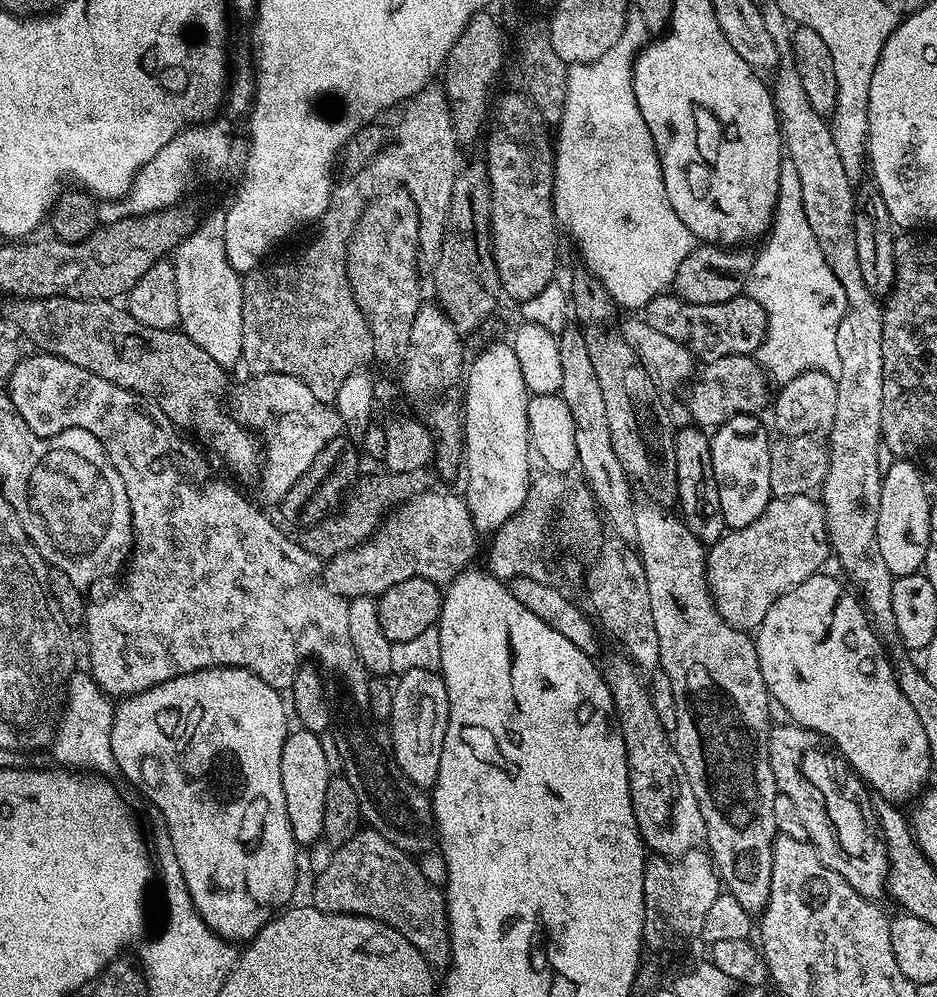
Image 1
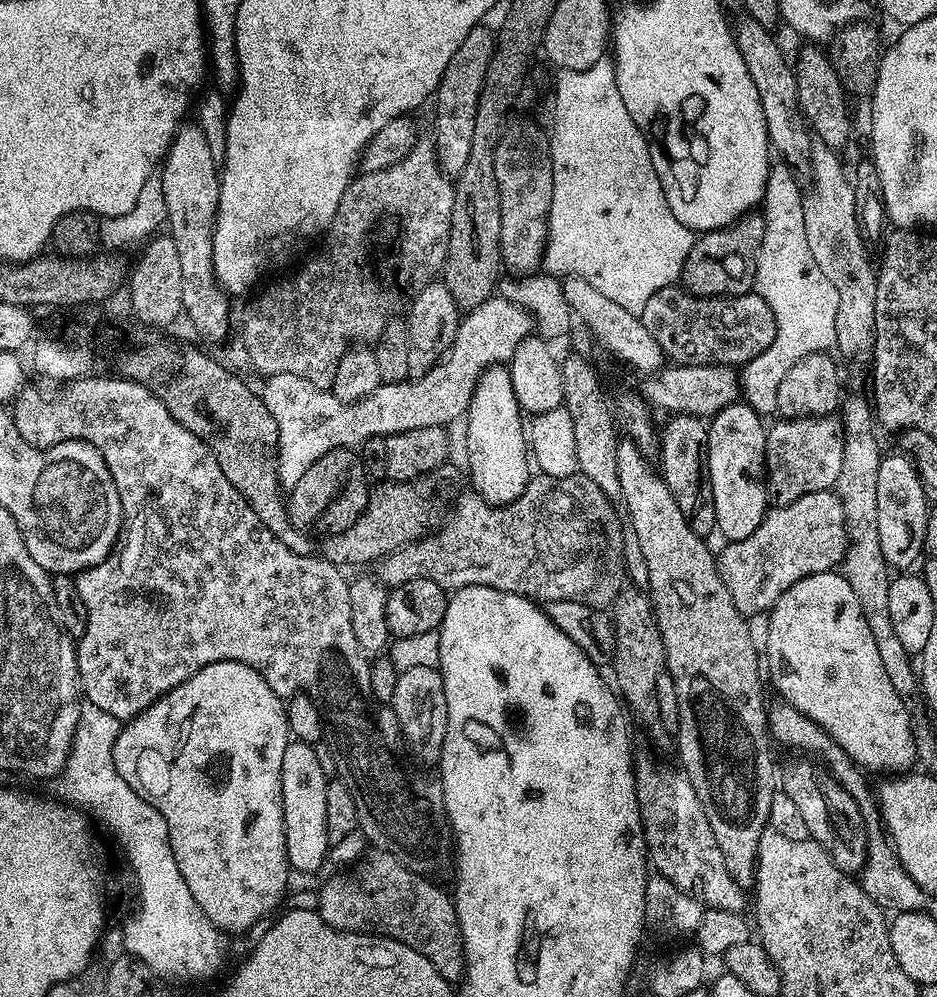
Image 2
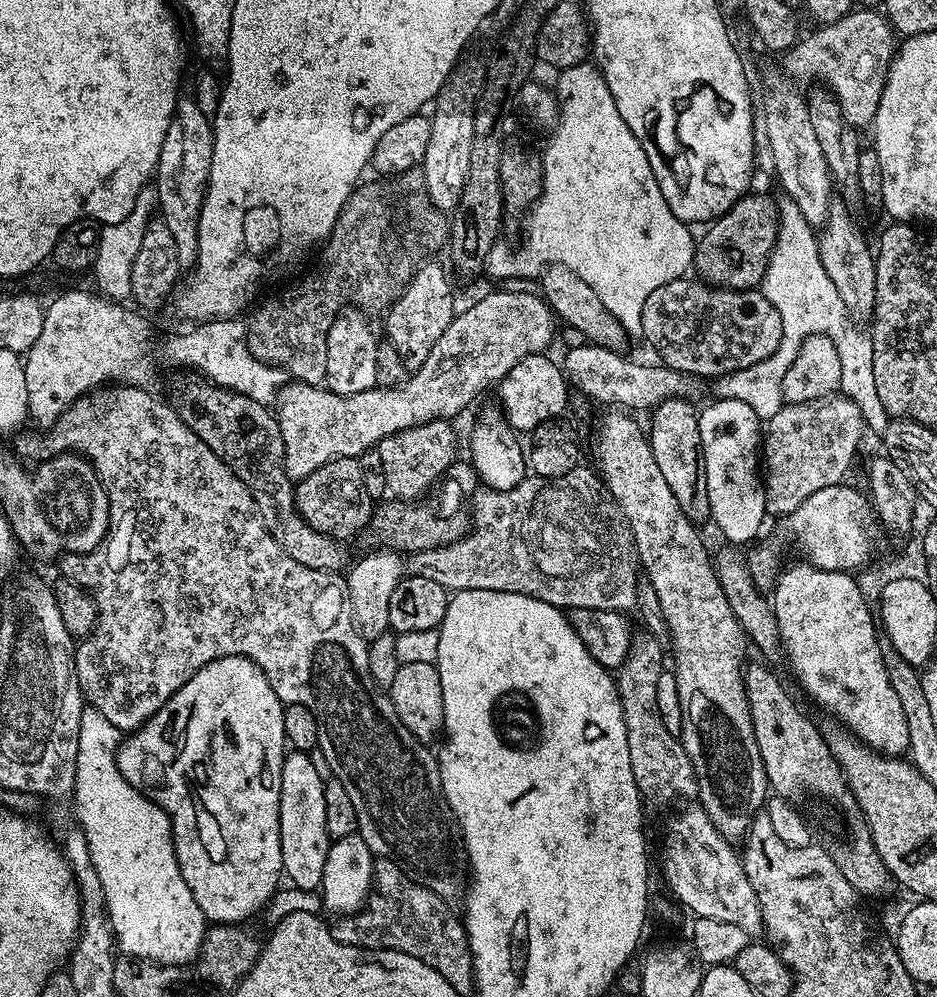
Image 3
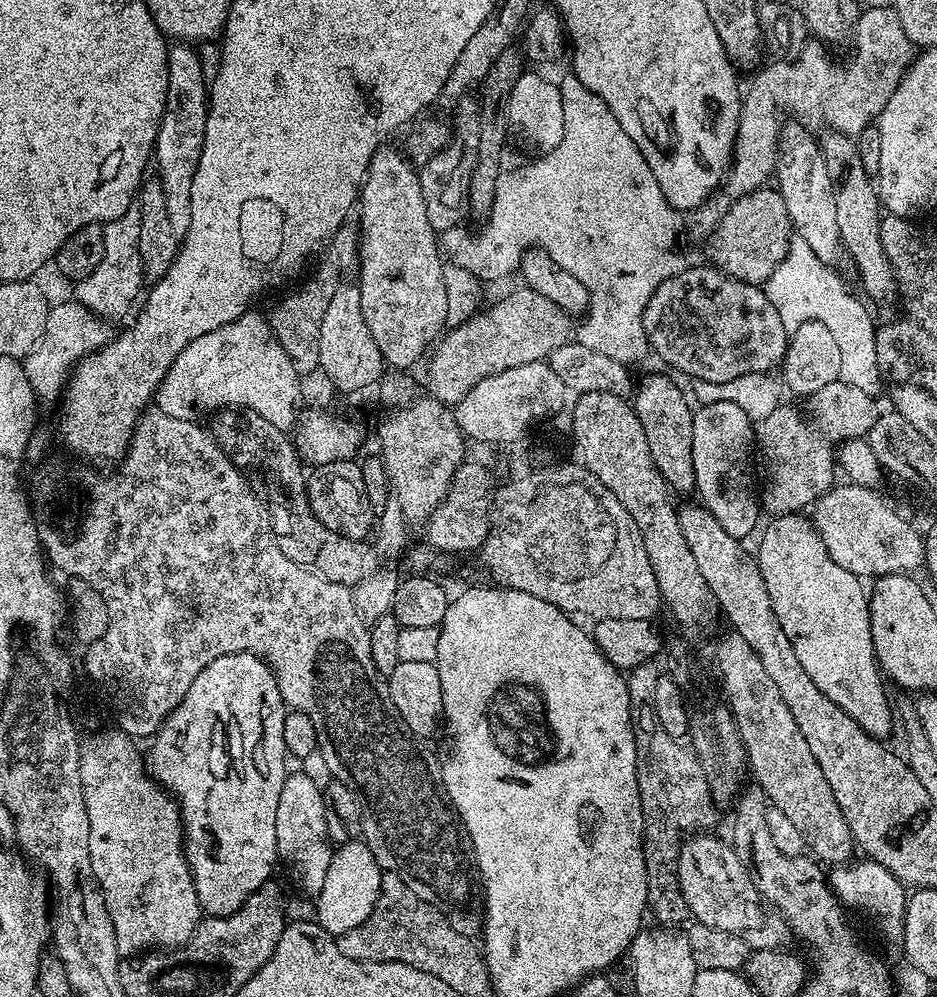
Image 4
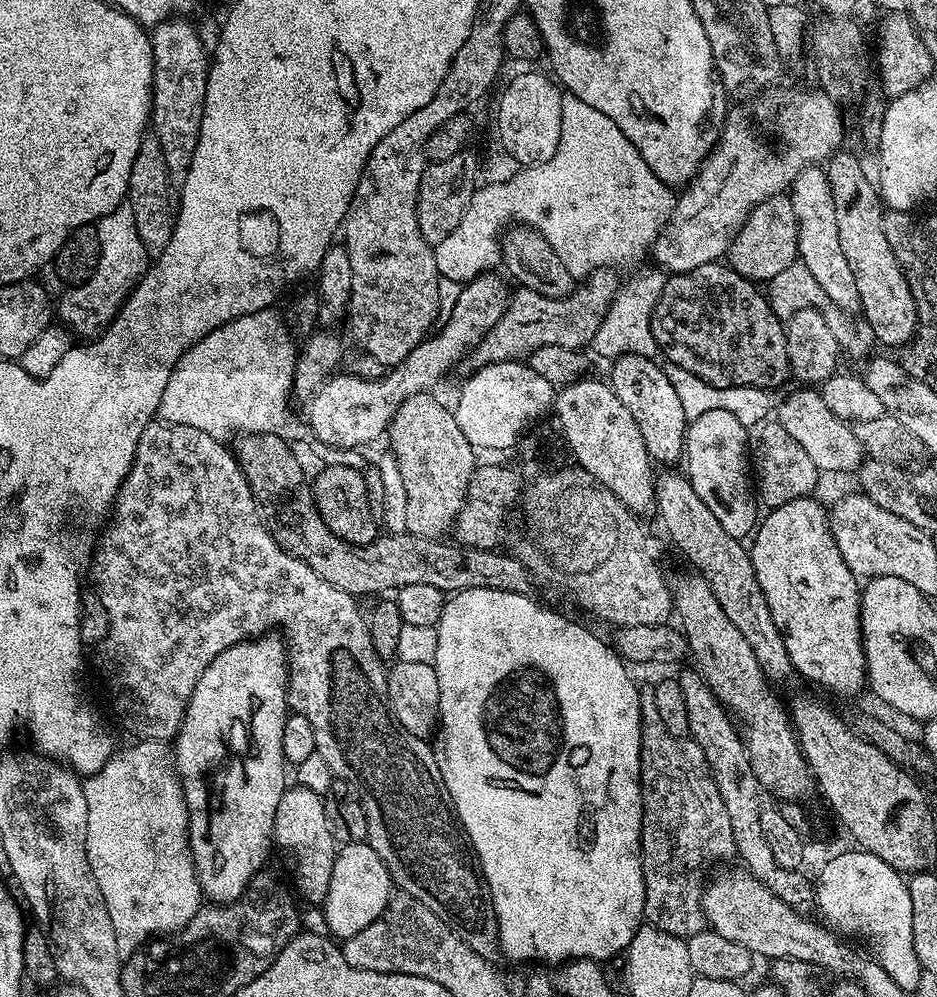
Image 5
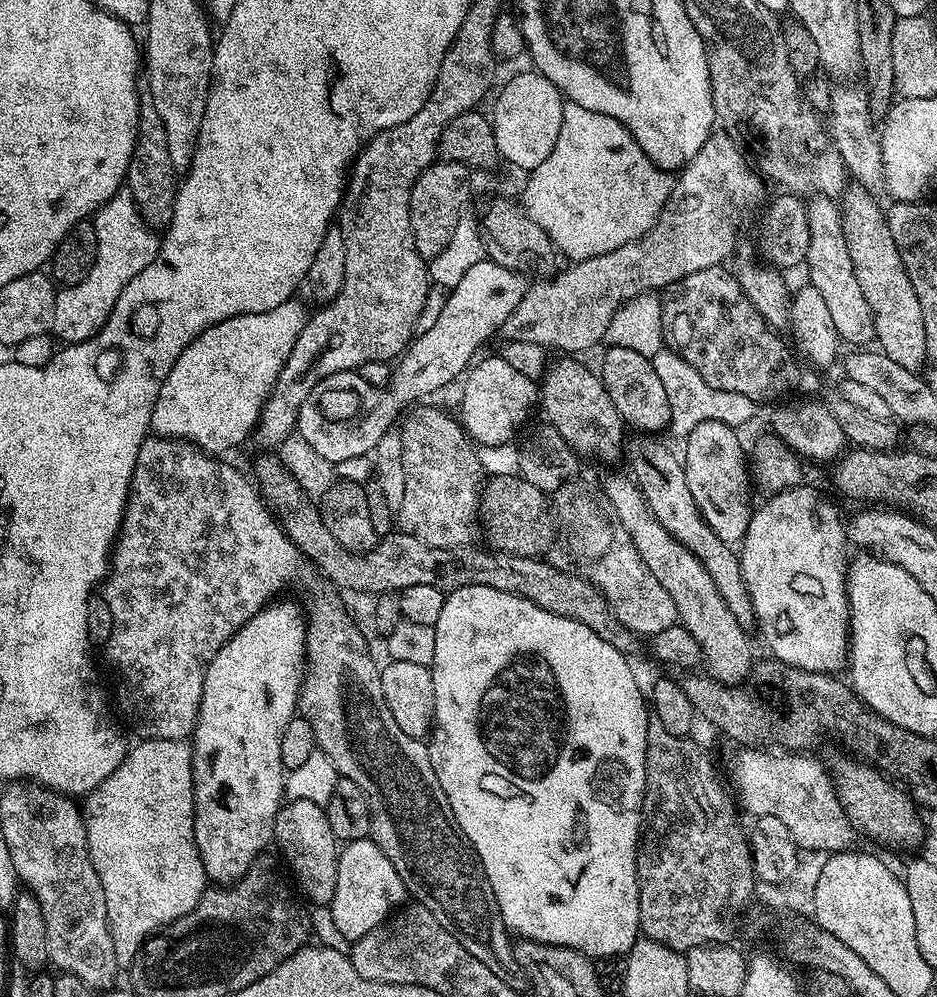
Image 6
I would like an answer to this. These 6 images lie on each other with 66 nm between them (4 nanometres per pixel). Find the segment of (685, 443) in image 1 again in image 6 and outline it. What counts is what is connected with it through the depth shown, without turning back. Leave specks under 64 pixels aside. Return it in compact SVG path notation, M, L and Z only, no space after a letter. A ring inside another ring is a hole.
M608 346L605 349L598 375L604 383L606 394L610 394L610 402L614 402L629 429L636 428L632 430L640 434L660 434L663 428L669 427L672 415L666 389L659 381L658 374L654 374L651 359L634 350L626 350L626 346Z

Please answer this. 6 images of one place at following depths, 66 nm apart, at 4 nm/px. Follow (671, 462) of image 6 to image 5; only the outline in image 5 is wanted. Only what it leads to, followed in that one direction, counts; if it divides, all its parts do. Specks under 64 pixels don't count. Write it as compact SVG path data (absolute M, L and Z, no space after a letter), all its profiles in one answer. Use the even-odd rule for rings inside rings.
M664 470L656 476L656 512L669 538L696 567L693 569L708 583L710 590L714 590L718 606L722 606L722 610L726 610L726 618L738 626L738 631L742 638L746 638L750 650L754 650L754 658L758 658L758 666L762 666L769 681L790 679L794 676L794 669L786 654L784 636L766 606L766 594L762 594L762 586L758 586L749 549L745 545L743 548L737 537L722 530L718 518L714 518L714 514L710 514L710 506L698 498L687 475L683 471L672 471L676 470Z

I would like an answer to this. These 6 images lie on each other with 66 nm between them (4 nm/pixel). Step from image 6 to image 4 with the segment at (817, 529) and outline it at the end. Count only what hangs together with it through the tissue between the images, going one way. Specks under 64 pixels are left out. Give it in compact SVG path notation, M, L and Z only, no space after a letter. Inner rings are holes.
M807 515L777 516L771 523L760 540L758 563L774 614L778 614L782 630L786 630L786 638L790 638L794 654L798 654L798 662L802 662L802 670L806 670L806 674L814 678L814 686L818 686L834 706L842 706L842 710L846 710L862 730L877 738L887 737L892 720L894 724L894 704L891 699L888 701L888 692L884 689L886 680L876 662L870 634L870 596L860 585L863 584L861 577L850 574L850 570L842 570L842 566L828 556L822 538Z

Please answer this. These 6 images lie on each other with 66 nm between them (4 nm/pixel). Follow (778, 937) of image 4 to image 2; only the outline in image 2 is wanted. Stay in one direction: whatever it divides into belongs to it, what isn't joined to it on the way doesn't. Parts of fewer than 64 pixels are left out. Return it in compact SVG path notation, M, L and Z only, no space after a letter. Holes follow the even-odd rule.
M637 755L634 771L640 821L651 867L679 888L695 890L708 908L743 913L745 889L740 888L726 870L726 858L722 858L722 850L718 850L718 838L714 838L714 830L710 830L710 822L706 822L706 810L702 810L690 778L679 767L659 764L652 756Z

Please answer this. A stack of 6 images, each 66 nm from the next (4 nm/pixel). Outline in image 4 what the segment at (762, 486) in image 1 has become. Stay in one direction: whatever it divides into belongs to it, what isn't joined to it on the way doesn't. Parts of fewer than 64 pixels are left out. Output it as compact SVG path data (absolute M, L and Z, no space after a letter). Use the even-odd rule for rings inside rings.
M734 402L700 404L692 413L694 418L694 474L695 491L700 492L699 503L718 518L718 526L726 534L745 538L756 528L762 517L758 488L752 485L748 473L748 455L754 452L754 422Z

